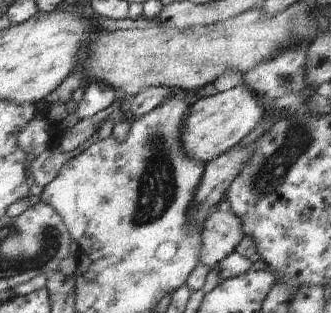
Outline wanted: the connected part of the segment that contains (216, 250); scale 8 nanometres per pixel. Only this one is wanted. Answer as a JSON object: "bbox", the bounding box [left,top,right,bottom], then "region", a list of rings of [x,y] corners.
{"bbox":[201,210,244,268],"region":[[[215,210],[214,213],[210,213],[203,225],[201,263],[214,268],[220,260],[226,259],[232,252],[236,251],[236,247],[242,243],[244,236],[242,220],[234,212]]]}

